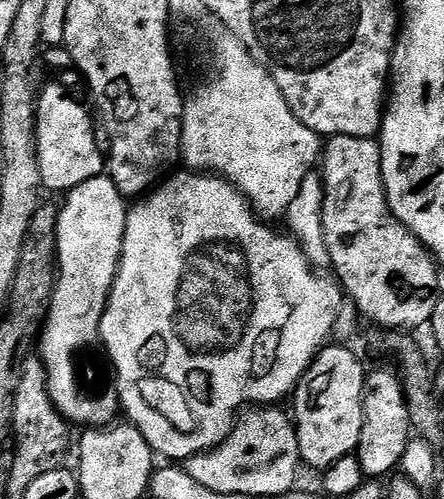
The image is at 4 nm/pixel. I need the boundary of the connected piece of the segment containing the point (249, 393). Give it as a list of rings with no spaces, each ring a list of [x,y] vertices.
[[[196,170],[184,171],[174,171],[168,178],[162,179],[148,195],[134,203],[137,204],[134,208],[132,205],[128,209],[117,277],[109,292],[105,312],[101,315],[101,342],[105,345],[117,382],[116,397],[120,407],[129,415],[126,416],[128,423],[137,428],[143,438],[147,438],[154,453],[158,457],[169,456],[165,458],[173,462],[184,462],[198,452],[208,451],[221,444],[229,436],[235,417],[246,406],[273,406],[281,402],[277,400],[284,396],[286,399],[301,381],[302,374],[309,369],[313,357],[326,347],[328,340],[325,339],[334,335],[337,312],[341,309],[343,299],[342,289],[336,279],[318,274],[296,239],[284,231],[276,232],[269,225],[272,223],[263,222],[235,185],[212,174]]]

